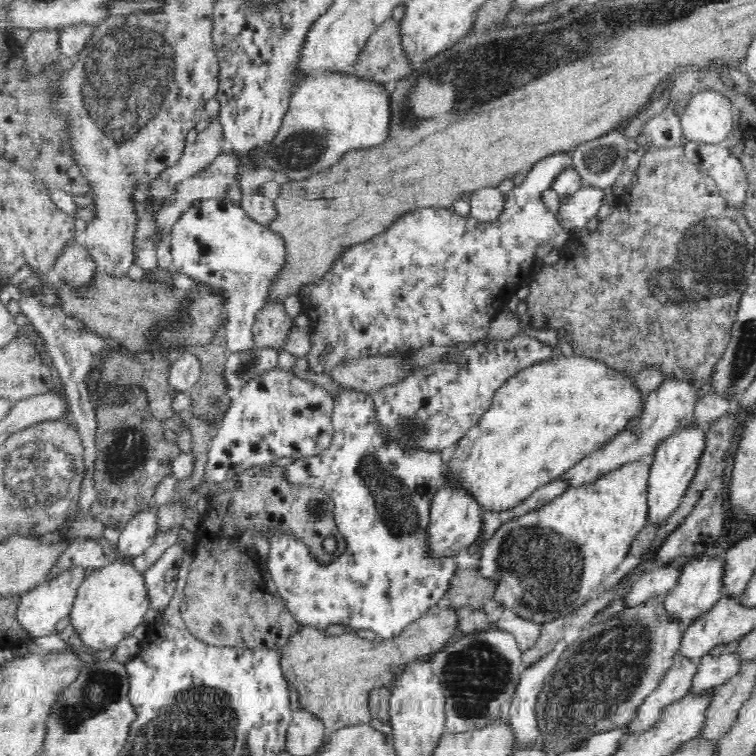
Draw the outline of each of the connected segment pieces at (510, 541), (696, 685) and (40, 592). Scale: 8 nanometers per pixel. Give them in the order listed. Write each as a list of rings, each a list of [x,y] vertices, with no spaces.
[[[640,460],[630,461],[629,463],[623,464],[617,469],[607,472],[605,475],[597,477],[597,479],[590,484],[580,485],[578,487],[570,487],[566,489],[562,494],[553,498],[540,510],[530,512],[520,518],[510,520],[506,524],[502,524],[494,534],[492,534],[490,539],[481,538],[482,544],[480,546],[480,566],[479,570],[482,575],[492,579],[500,580],[500,578],[520,578],[522,582],[522,590],[526,594],[522,594],[522,600],[570,600],[570,613],[580,608],[588,600],[596,597],[597,593],[602,591],[605,580],[608,576],[612,575],[612,572],[620,566],[620,564],[625,564],[626,561],[630,559],[630,548],[632,548],[632,542],[634,538],[638,536],[640,532],[648,523],[648,480],[650,476],[651,465]]]
[[[718,644],[709,654],[700,658],[699,670],[692,682],[690,692],[702,694],[704,690],[716,689],[729,678],[735,676],[743,666],[743,656],[737,652],[737,644]]]
[[[72,565],[58,571],[51,579],[42,581],[36,588],[22,594],[22,604],[18,608],[18,620],[32,638],[48,637],[59,631],[74,608],[78,588],[86,580],[90,571],[82,565]]]

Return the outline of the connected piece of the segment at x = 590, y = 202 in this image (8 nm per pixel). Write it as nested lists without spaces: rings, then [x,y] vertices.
[[[584,185],[574,194],[562,197],[557,220],[568,233],[585,231],[586,223],[599,212],[603,198],[602,187]]]

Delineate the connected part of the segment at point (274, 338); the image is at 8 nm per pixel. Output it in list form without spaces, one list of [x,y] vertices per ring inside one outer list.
[[[268,302],[256,316],[253,346],[273,348],[280,352],[294,327],[294,320],[286,313],[282,302]]]

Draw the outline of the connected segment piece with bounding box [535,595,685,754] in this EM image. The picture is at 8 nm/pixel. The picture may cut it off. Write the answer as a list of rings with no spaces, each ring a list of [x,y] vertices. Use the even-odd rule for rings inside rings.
[[[663,595],[654,596],[653,599],[642,601],[636,606],[625,607],[612,618],[602,620],[602,623],[586,624],[579,638],[560,656],[538,696],[535,711],[541,732],[538,739],[544,743],[546,752],[554,751],[560,754],[575,749],[594,733],[606,732],[615,726],[632,722],[638,707],[657,688],[666,672],[674,667],[675,657],[682,649],[684,634],[681,618],[668,613]]]

